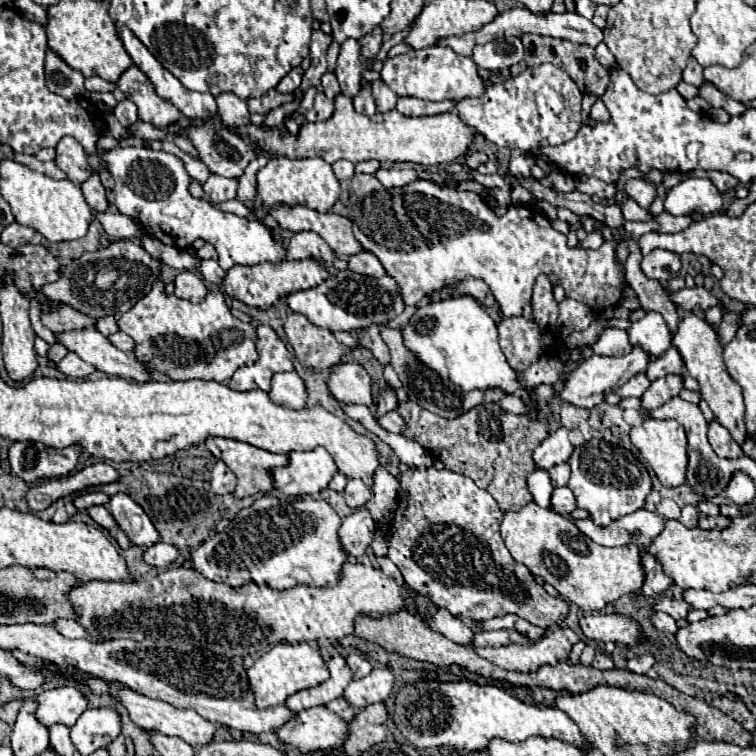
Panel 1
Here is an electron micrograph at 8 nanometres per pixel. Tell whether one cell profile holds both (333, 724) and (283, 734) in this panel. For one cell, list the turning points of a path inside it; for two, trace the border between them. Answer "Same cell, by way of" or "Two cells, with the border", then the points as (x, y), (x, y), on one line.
Same cell, by way of (309, 733)

